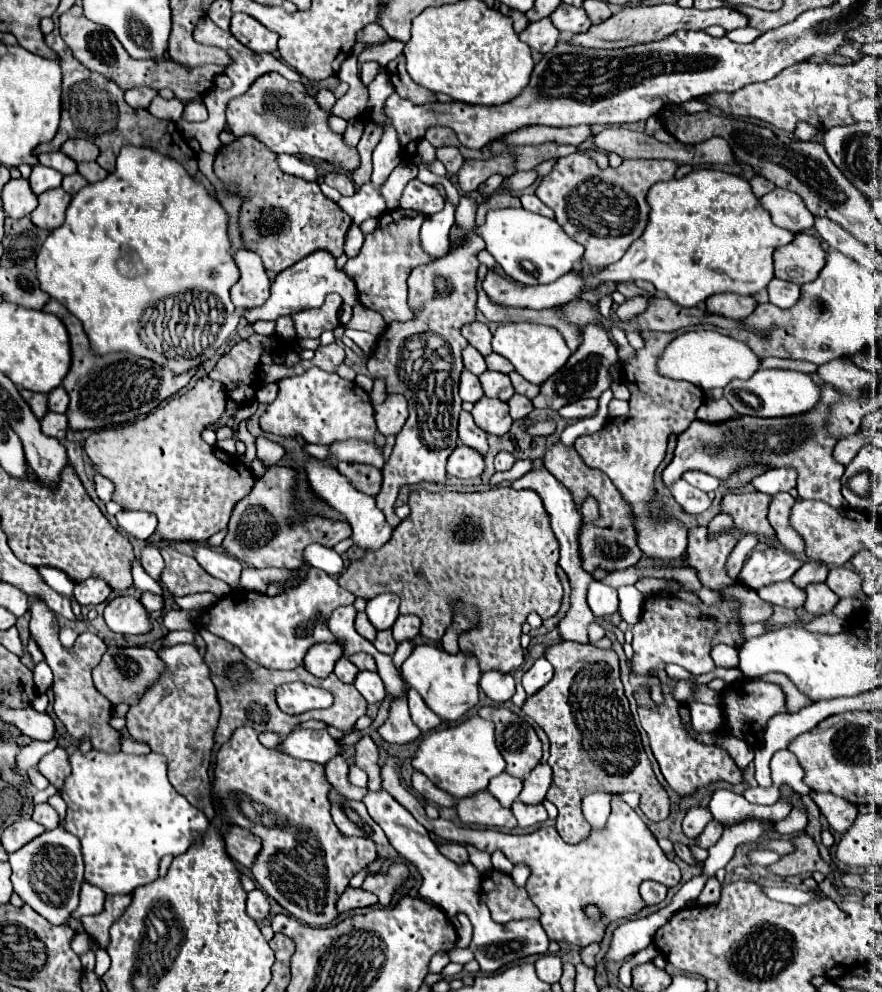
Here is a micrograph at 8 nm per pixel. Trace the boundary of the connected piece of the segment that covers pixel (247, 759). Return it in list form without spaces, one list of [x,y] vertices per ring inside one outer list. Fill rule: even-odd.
[[[250,726],[238,728],[232,734],[232,738],[216,752],[212,796],[216,800],[218,814],[230,824],[248,828],[252,834],[256,834],[262,840],[262,848],[252,864],[252,874],[256,882],[288,914],[310,926],[326,926],[338,916],[336,902],[340,894],[346,890],[352,876],[376,858],[376,844],[372,840],[344,836],[334,824],[328,802],[330,788],[332,786],[326,778],[322,764],[288,758],[278,750],[270,750],[262,746],[256,730],[252,730]],[[300,834],[308,834],[316,838],[320,844],[300,844]]]

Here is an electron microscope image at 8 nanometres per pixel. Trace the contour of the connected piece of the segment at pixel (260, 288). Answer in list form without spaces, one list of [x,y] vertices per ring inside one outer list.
[[[236,250],[232,258],[240,270],[238,284],[230,288],[232,304],[242,310],[262,306],[270,296],[270,284],[260,256],[250,250]]]

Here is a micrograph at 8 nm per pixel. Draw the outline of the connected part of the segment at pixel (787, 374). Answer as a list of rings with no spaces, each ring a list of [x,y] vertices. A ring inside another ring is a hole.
[[[758,370],[748,380],[732,380],[724,388],[724,398],[732,404],[738,414],[752,414],[752,416],[792,416],[798,412],[808,412],[816,406],[820,398],[820,386],[812,382],[808,374],[794,372],[794,370]]]

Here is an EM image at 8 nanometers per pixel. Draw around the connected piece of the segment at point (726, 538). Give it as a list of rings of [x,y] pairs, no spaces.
[[[696,526],[688,530],[688,552],[684,564],[698,570],[698,578],[706,588],[720,590],[734,584],[734,580],[730,580],[724,572],[724,562],[734,546],[736,538],[732,534],[722,532],[710,540],[706,528]]]

